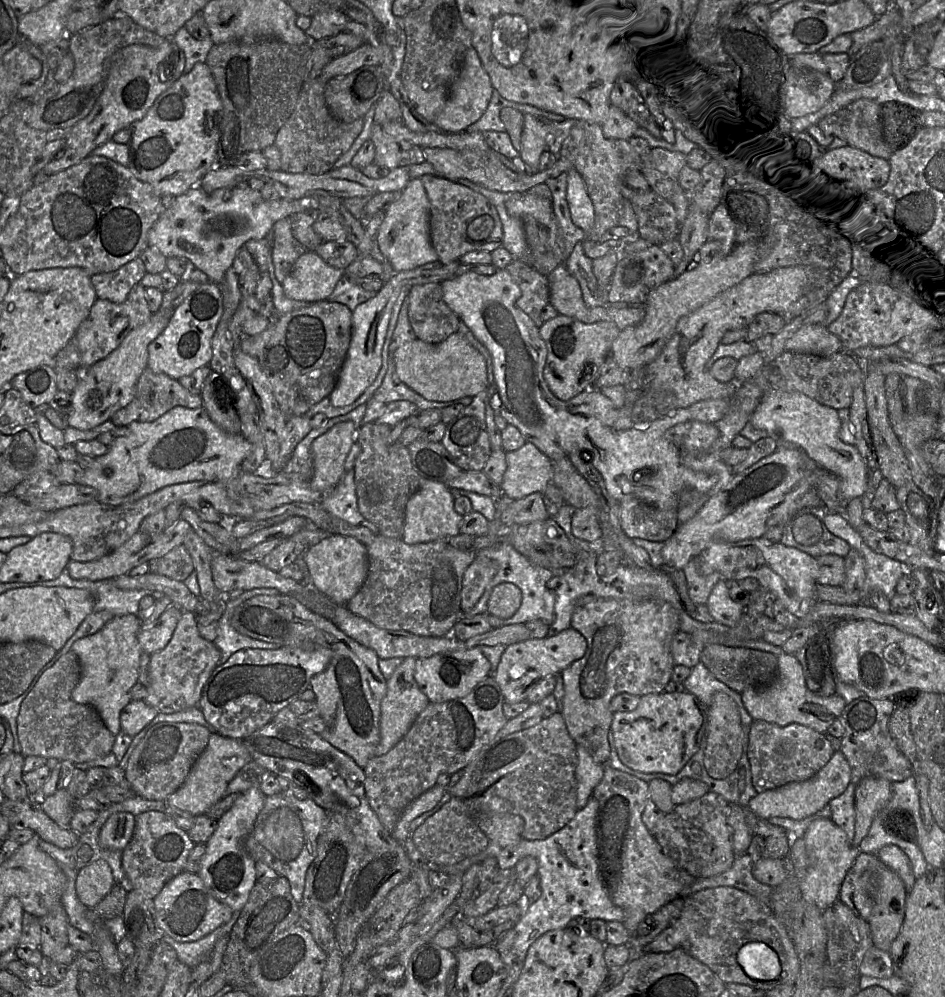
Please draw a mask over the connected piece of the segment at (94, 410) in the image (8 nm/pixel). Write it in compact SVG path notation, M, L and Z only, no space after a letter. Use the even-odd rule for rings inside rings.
M160 307L146 323L131 330L108 356L88 368L79 368L79 379L68 411L68 426L79 430L92 429L110 420L116 411L132 400L137 380L147 367L148 345L164 331L174 310Z

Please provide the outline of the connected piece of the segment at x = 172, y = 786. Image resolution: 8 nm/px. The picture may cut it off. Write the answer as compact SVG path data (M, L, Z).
M162 722L149 728L124 770L133 792L146 800L165 801L184 783L192 766L207 747L210 735L206 727L197 723Z

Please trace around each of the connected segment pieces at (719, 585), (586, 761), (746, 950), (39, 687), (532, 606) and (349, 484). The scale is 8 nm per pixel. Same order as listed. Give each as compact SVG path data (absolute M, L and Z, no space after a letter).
M723 578L714 585L706 607L715 622L729 628L734 628L739 623L745 611L745 608L729 598L726 580Z
M576 746L576 754L576 806L579 810L587 804L590 796L592 795L593 789L602 779L604 768L601 764L594 761L592 756L583 746Z
M749 943L737 952L737 962L752 979L768 981L780 973L780 961L776 952L764 943Z
M70 650L43 673L22 701L17 717L17 736L24 757L42 756L76 764L99 759L112 752L115 736L106 727L97 710L91 705L72 700L72 691L80 678L79 659Z
M505 542L500 546L493 546L491 548L484 548L477 552L479 556L485 556L493 560L498 565L498 572L487 585L483 595L477 604L469 611L462 613L461 618L472 618L475 615L482 615L488 613L488 601L492 590L497 585L508 582L516 585L522 594L521 605L516 613L508 619L504 620L504 625L525 624L532 620L541 620L546 625L550 626L555 619L555 590L546 587L547 582L553 577L553 571L540 567L531 563L526 557L518 553L514 547Z
M353 468L344 472L338 484L320 506L353 526L366 527L375 536L379 534L379 529L366 520L358 510Z

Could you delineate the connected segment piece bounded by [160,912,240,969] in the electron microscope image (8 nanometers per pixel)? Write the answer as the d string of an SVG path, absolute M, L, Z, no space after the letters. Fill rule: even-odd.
M233 912L231 919L227 923L216 928L199 940L179 942L164 934L160 941L172 946L176 951L178 960L193 969L212 952L217 940L224 936L229 936L233 925L238 919L239 913Z

